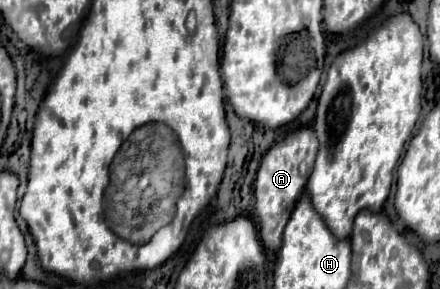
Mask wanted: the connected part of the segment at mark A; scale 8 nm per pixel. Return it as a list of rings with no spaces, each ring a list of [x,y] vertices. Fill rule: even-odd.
[[[298,129],[289,132],[286,137],[276,143],[260,163],[254,181],[254,197],[256,197],[256,217],[260,225],[260,239],[270,251],[278,251],[282,245],[284,225],[296,207],[296,201],[306,189],[306,181],[312,173],[312,165],[318,153],[318,137],[312,129]]]

